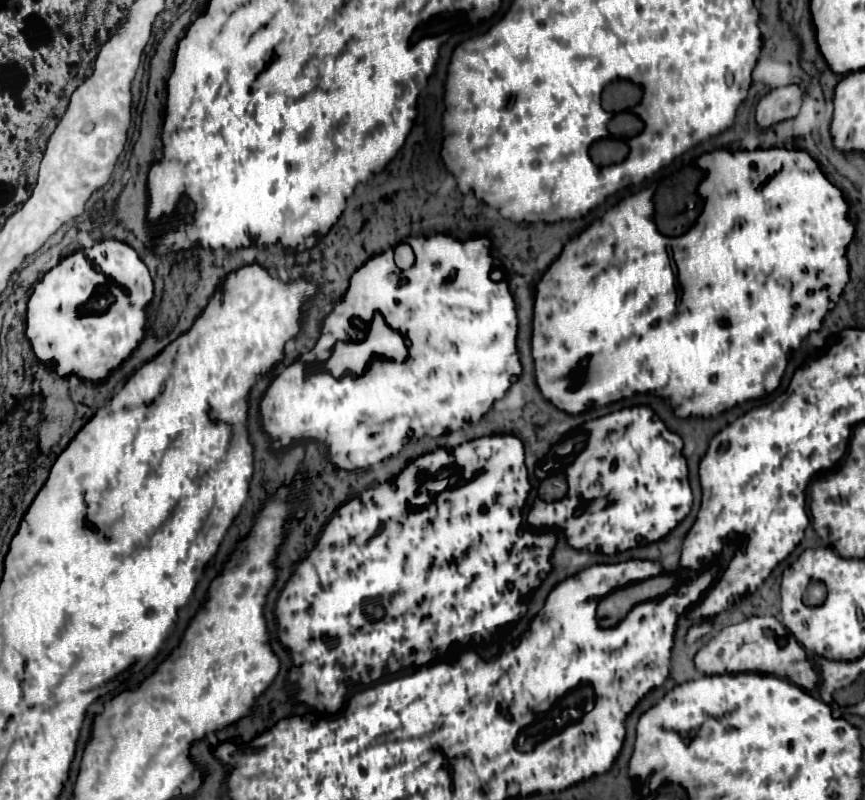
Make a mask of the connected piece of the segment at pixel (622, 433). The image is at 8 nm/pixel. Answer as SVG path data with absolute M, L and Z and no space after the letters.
M633 406L601 416L589 424L589 440L577 454L577 460L565 468L569 492L557 502L535 500L527 522L535 528L563 530L573 548L585 548L589 552L617 554L639 544L655 542L667 536L691 510L693 494L689 486L687 460L683 456L683 440L671 432L663 420L655 418L649 406Z

